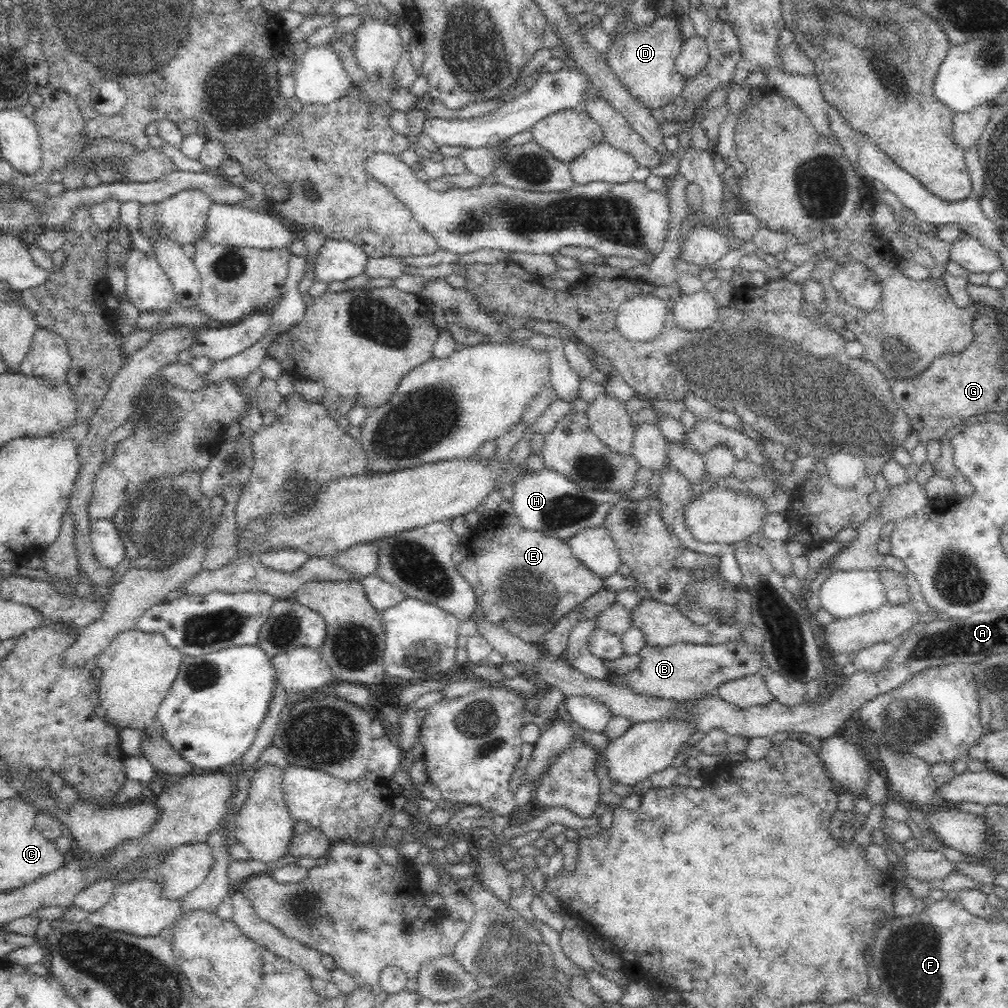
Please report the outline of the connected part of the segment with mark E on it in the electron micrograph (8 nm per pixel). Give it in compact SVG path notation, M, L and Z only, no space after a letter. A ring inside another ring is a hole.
M515 515L482 518L472 529L469 541L464 546L466 556L462 562L455 564L455 572L472 587L478 608L492 623L527 643L540 644L543 636L565 614L603 587L603 579L583 567L565 540L526 530Z

